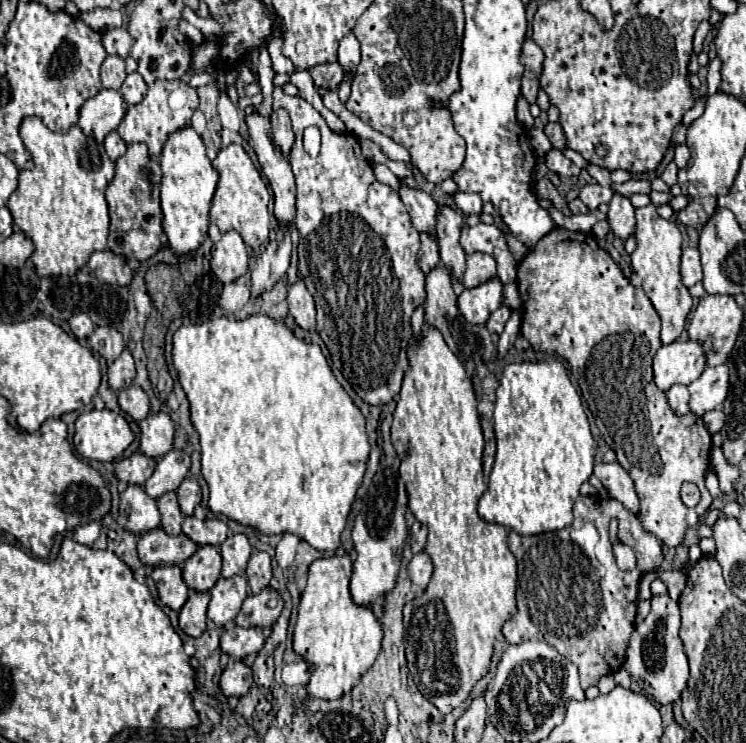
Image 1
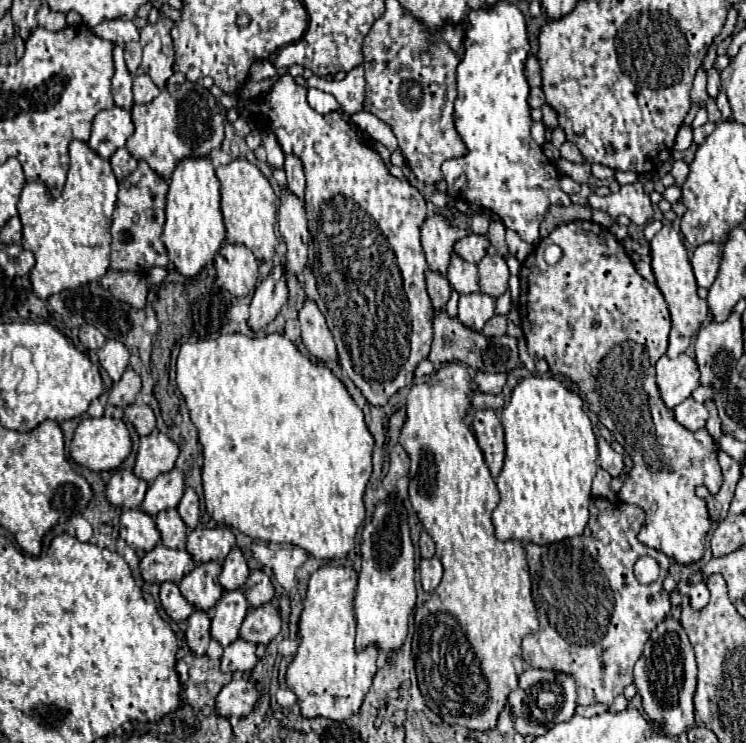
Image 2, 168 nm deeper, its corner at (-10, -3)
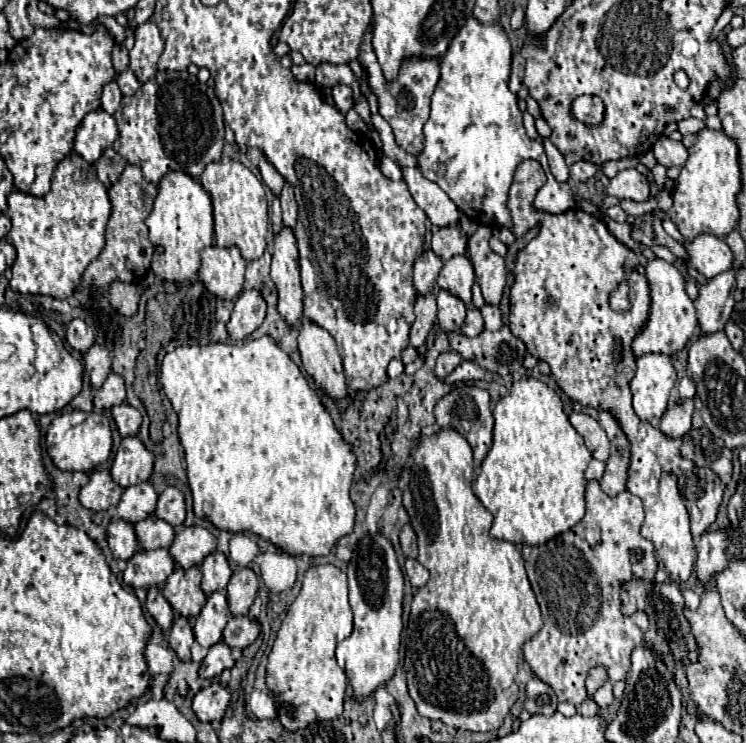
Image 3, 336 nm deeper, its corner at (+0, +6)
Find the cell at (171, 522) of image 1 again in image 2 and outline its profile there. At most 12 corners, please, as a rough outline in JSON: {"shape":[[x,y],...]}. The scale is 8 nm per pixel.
{"shape":[[176,509],[156,515],[162,545],[184,549],[186,525]]}

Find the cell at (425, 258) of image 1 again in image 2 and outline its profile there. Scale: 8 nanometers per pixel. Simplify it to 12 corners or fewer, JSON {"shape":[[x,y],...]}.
{"shape":[[428,269],[426,283],[434,309],[444,309],[450,291],[446,275]]}

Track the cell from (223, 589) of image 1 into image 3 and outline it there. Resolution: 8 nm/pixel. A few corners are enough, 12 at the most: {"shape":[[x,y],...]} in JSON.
{"shape":[[210,594],[194,620],[194,638],[202,648],[222,640],[228,602]]}

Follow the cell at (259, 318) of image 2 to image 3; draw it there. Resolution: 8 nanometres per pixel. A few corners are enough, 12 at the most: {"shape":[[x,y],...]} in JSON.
{"shape":[[256,290],[242,292],[226,330],[244,340],[266,316],[264,298]]}

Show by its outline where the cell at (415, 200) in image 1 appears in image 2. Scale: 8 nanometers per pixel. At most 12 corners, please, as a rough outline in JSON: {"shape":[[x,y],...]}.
{"shape":[[442,213],[426,217],[420,237],[428,267],[446,273],[460,229]]}

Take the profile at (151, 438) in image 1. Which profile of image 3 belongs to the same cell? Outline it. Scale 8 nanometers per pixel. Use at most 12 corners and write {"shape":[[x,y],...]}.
{"shape":[[138,436],[122,440],[110,476],[128,488],[146,482],[154,456]]}

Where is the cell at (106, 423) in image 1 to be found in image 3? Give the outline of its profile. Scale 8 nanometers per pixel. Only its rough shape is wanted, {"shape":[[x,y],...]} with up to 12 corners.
{"shape":[[98,412],[58,414],[46,432],[54,466],[92,472],[112,450]]}

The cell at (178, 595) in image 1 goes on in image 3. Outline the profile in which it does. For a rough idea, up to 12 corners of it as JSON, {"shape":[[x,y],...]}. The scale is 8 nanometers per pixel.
{"shape":[[158,588],[148,590],[146,610],[166,634],[174,612]]}

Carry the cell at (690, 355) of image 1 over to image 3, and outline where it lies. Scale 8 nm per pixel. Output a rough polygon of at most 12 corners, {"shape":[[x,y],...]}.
{"shape":[[644,354],[630,380],[634,410],[660,420],[676,382],[672,358]]}

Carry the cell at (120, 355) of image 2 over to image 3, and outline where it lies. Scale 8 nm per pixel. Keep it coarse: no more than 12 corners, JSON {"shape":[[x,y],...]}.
{"shape":[[94,344],[84,354],[90,386],[98,390],[110,374],[110,354]]}

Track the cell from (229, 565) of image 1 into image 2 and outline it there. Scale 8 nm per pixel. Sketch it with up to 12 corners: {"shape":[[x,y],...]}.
{"shape":[[234,547],[224,559],[220,585],[226,591],[240,589],[250,569],[246,555]]}

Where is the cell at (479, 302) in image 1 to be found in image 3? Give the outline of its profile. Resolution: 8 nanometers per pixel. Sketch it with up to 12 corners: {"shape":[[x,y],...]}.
{"shape":[[446,290],[436,294],[438,330],[458,330],[466,314],[464,302]]}

